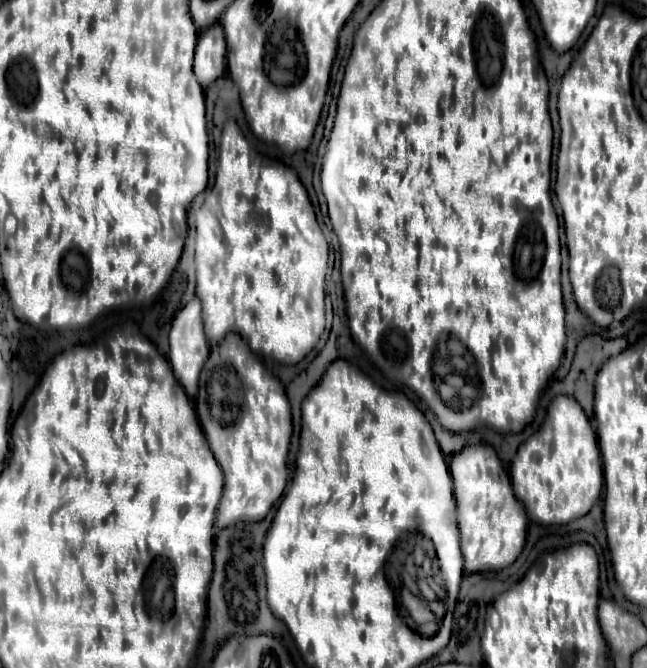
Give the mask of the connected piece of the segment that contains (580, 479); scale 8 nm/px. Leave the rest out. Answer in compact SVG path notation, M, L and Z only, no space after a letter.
M560 395L552 401L542 427L520 445L510 473L516 499L540 525L566 525L592 509L604 483L600 449L588 417L572 397Z

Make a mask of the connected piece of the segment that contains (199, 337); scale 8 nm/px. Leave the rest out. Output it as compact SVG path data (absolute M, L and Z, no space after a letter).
M192 299L174 319L172 329L170 329L170 353L168 353L168 363L176 375L176 379L180 381L180 385L184 385L184 391L188 393L190 399L196 397L196 389L198 389L198 377L200 377L200 369L204 365L204 361L210 355L210 347L204 335L204 327L202 327L202 305L198 299Z

